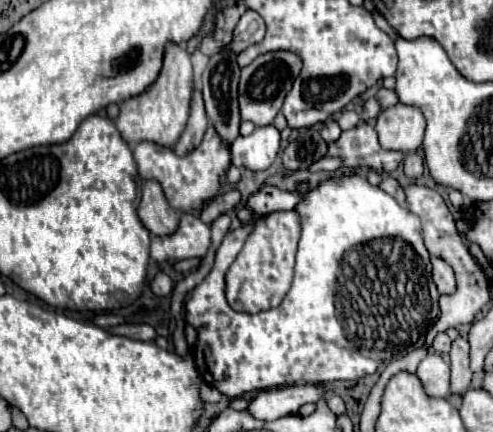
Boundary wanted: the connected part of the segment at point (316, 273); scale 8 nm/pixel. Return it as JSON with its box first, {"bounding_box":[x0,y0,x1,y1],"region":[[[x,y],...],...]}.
{"bounding_box":[186,174,440,398],"region":[[[346,174],[346,176],[338,176],[338,178],[330,178],[324,180],[322,184],[318,184],[316,188],[312,188],[310,192],[304,194],[304,200],[296,206],[300,220],[302,220],[302,236],[300,236],[300,244],[298,244],[298,254],[296,254],[296,270],[294,270],[294,282],[292,288],[288,290],[288,294],[284,296],[282,304],[278,308],[266,310],[266,312],[258,312],[258,314],[246,314],[246,312],[236,312],[230,308],[230,304],[226,302],[226,272],[230,268],[230,264],[234,262],[234,258],[238,256],[238,252],[242,250],[246,236],[250,234],[250,226],[240,226],[232,232],[228,232],[220,244],[220,248],[216,250],[216,258],[214,258],[214,266],[208,272],[208,276],[188,294],[186,300],[186,322],[192,324],[198,332],[198,342],[192,348],[194,360],[196,360],[196,368],[200,378],[214,386],[218,392],[230,396],[230,398],[240,398],[242,394],[254,392],[254,390],[270,390],[270,388],[282,388],[282,386],[292,386],[292,384],[304,383],[329,383],[339,380],[358,380],[364,378],[368,374],[374,374],[378,370],[378,366],[382,362],[390,362],[394,354],[398,354],[400,350],[408,350],[412,348],[420,336],[424,336],[428,332],[428,328],[438,320],[440,308],[438,308],[438,290],[432,282],[432,266],[430,266],[430,254],[424,246],[422,234],[420,234],[420,218],[416,214],[412,214],[406,206],[400,206],[390,194],[386,194],[384,190],[380,190],[378,186],[370,186],[366,182],[366,178],[358,176],[358,174]]]}

